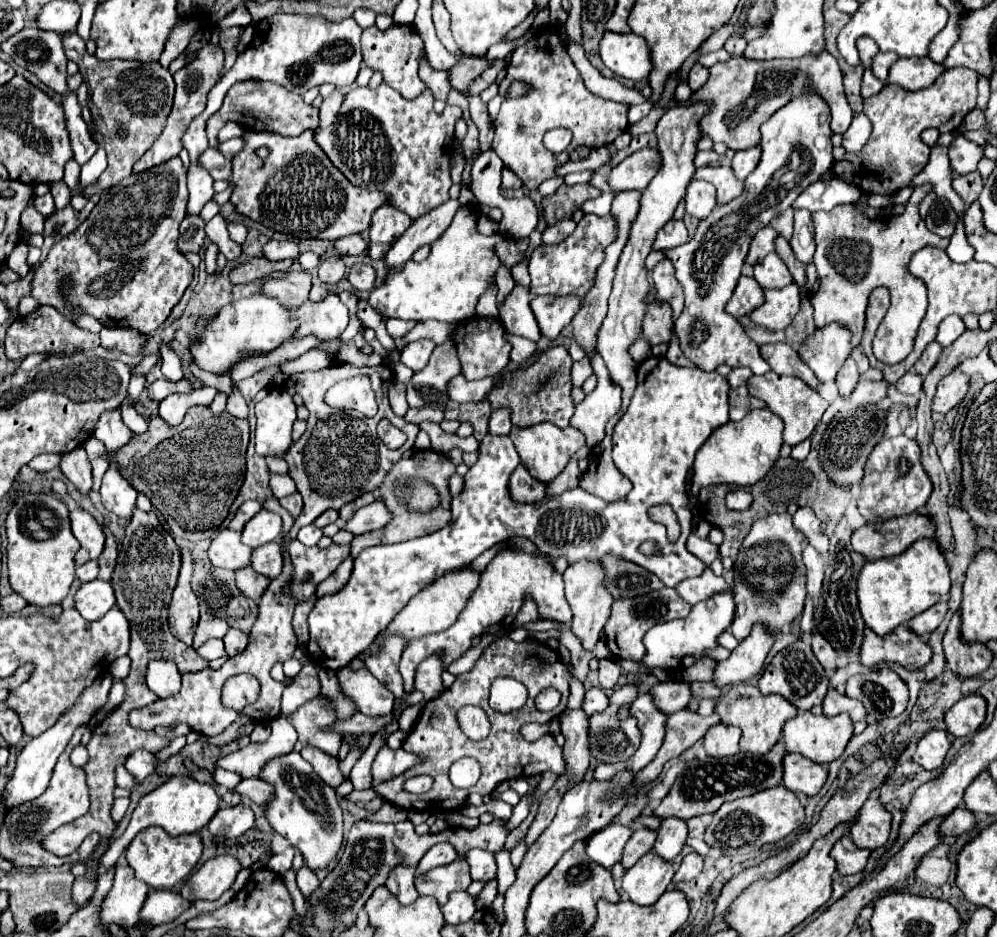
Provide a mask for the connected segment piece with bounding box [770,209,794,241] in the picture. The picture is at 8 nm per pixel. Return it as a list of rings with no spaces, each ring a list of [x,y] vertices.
[[[788,209],[786,213],[780,213],[780,217],[776,217],[776,221],[770,223],[776,231],[780,231],[780,235],[784,235],[784,239],[792,239],[794,233],[794,223],[792,223],[792,209]]]

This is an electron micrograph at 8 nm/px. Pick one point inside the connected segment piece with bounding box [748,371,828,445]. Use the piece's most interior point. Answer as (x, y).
(800, 407)

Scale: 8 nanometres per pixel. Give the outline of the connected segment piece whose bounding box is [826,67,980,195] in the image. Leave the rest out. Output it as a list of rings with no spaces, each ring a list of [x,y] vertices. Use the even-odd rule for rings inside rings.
[[[966,67],[952,68],[946,71],[946,75],[940,75],[940,79],[936,83],[932,83],[928,89],[920,89],[920,91],[908,91],[902,87],[894,87],[894,85],[886,85],[880,93],[876,93],[870,99],[864,99],[864,115],[872,121],[872,135],[868,139],[868,143],[864,145],[864,149],[856,155],[846,155],[844,161],[836,161],[832,171],[826,177],[842,177],[849,179],[848,183],[852,183],[860,187],[866,193],[880,193],[880,195],[892,195],[898,189],[907,187],[915,175],[922,171],[922,167],[928,161],[928,153],[930,149],[922,143],[920,133],[928,127],[942,127],[954,113],[968,113],[976,107],[976,97],[978,97],[978,83],[980,75]],[[850,175],[858,175],[857,180],[852,180]]]

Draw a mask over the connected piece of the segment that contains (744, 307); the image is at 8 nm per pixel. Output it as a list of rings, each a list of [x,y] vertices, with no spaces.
[[[740,277],[738,279],[738,285],[734,289],[734,295],[732,299],[728,301],[726,305],[726,311],[740,319],[744,315],[750,315],[750,311],[754,311],[756,307],[760,307],[764,303],[764,293],[762,293],[762,287],[756,283],[756,279],[752,277]]]

